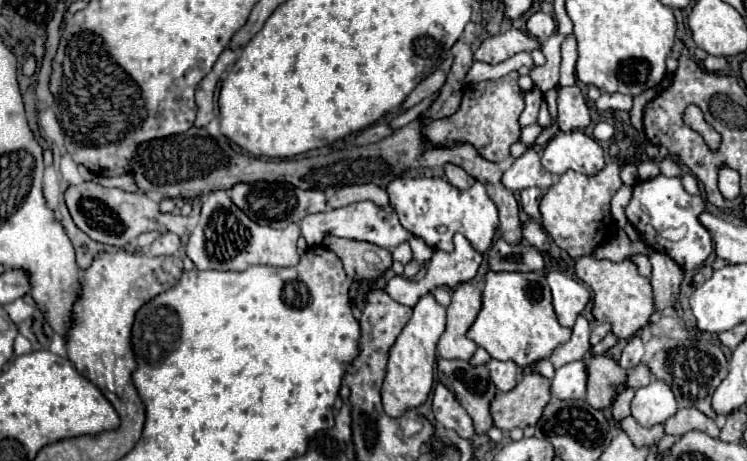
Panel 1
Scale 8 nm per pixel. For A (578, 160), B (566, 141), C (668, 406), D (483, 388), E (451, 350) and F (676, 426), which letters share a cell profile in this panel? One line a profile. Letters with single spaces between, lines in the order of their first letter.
A B
C
D
E
F

